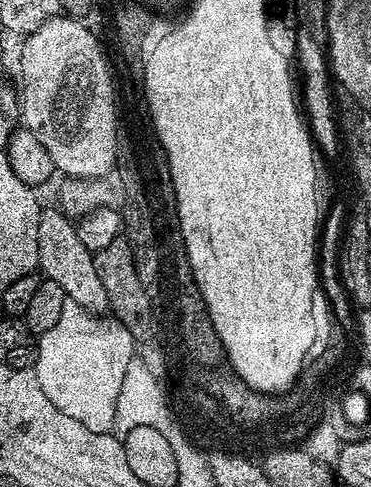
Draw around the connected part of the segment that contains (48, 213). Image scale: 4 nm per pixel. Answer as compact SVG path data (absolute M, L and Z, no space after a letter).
M44 206L39 212L37 249L39 250L38 270L48 279L57 281L65 289L68 300L78 307L92 309L104 303L103 289L96 279L95 257L92 251L81 245L79 228L68 219L58 206Z

